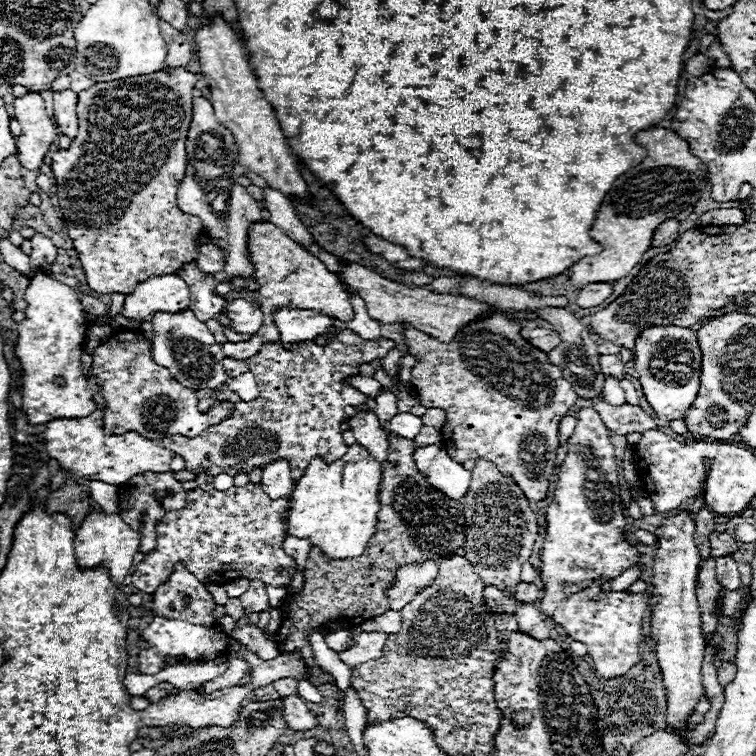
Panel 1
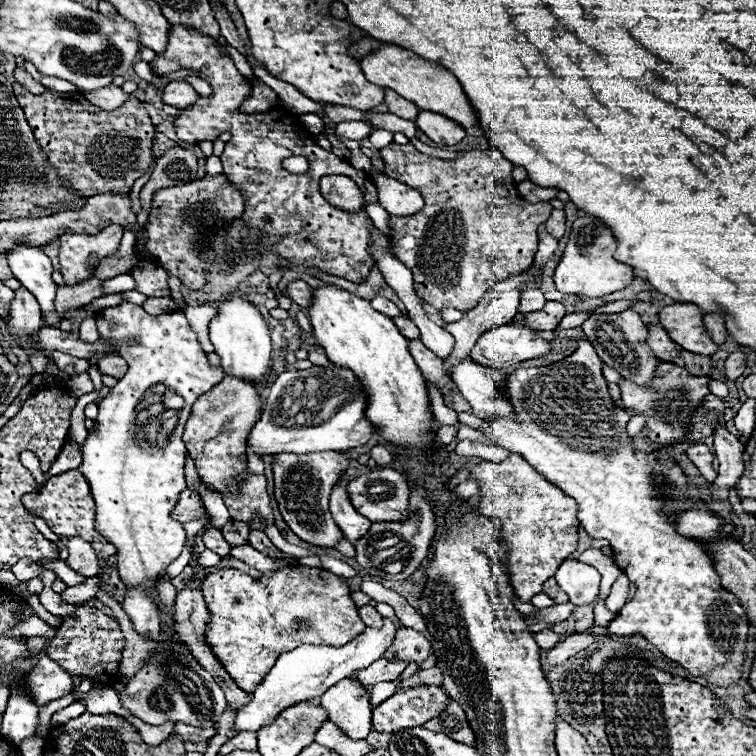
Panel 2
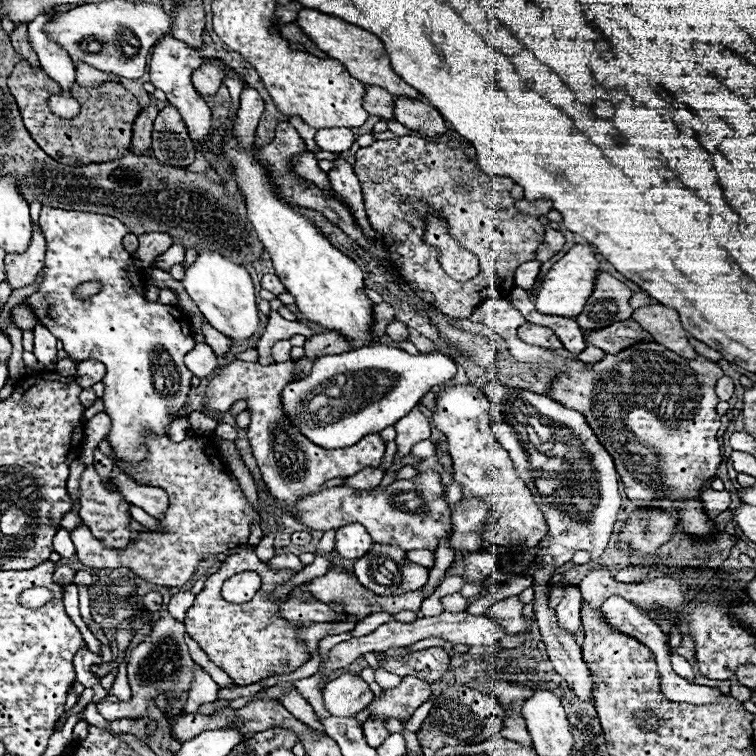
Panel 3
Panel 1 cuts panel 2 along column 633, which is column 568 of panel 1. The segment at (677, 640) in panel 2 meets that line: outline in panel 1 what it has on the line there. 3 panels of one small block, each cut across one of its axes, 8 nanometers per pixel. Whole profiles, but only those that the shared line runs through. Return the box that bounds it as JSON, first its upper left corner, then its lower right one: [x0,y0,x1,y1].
[540,408,648,678]

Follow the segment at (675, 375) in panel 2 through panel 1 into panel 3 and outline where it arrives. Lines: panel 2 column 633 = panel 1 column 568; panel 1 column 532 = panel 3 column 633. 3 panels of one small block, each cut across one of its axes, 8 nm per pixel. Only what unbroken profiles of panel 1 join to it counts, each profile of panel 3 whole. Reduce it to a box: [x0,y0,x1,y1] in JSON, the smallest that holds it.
[480,298,724,540]

